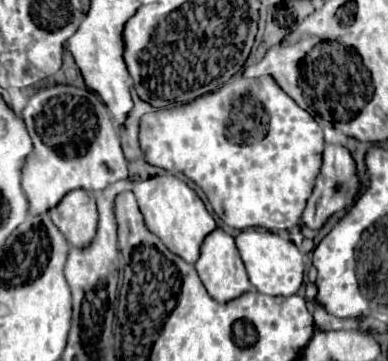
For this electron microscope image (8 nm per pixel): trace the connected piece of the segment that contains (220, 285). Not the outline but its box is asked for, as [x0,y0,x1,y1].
[196,228,252,304]

